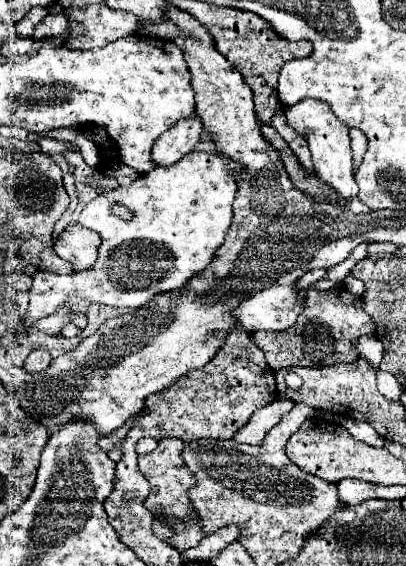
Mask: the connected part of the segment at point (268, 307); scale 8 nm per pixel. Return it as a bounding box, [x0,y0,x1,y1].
[232,284,304,334]

